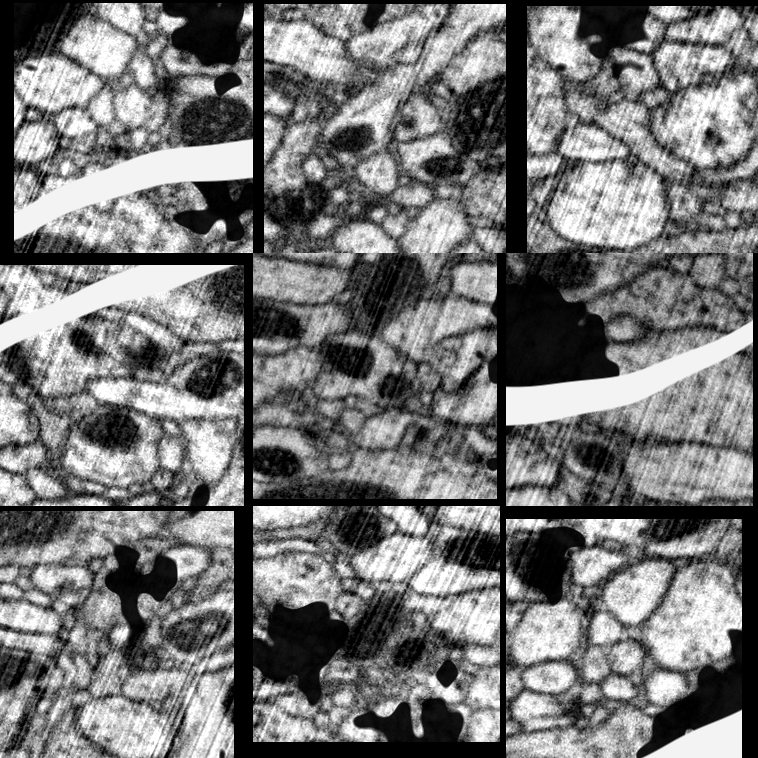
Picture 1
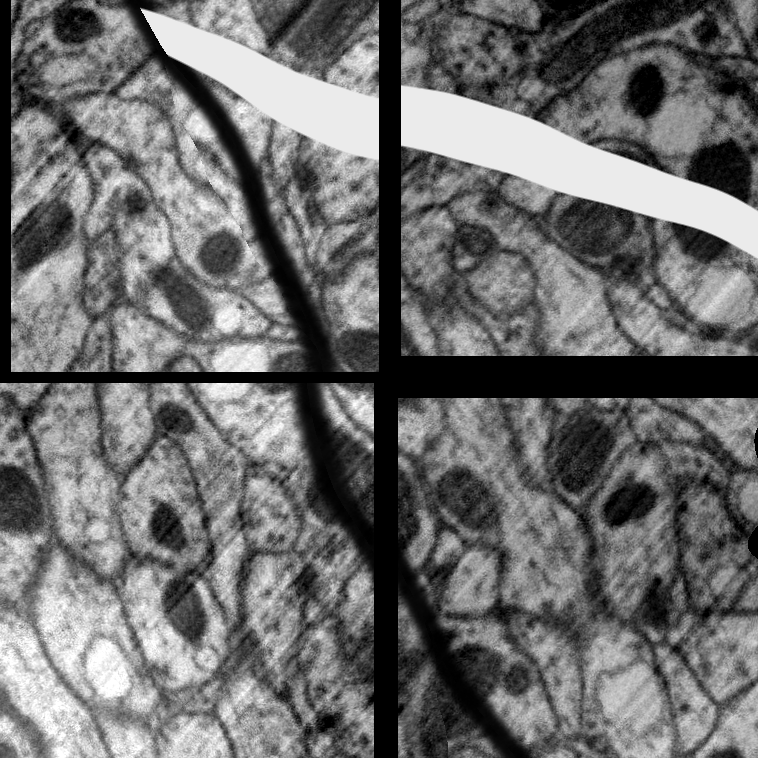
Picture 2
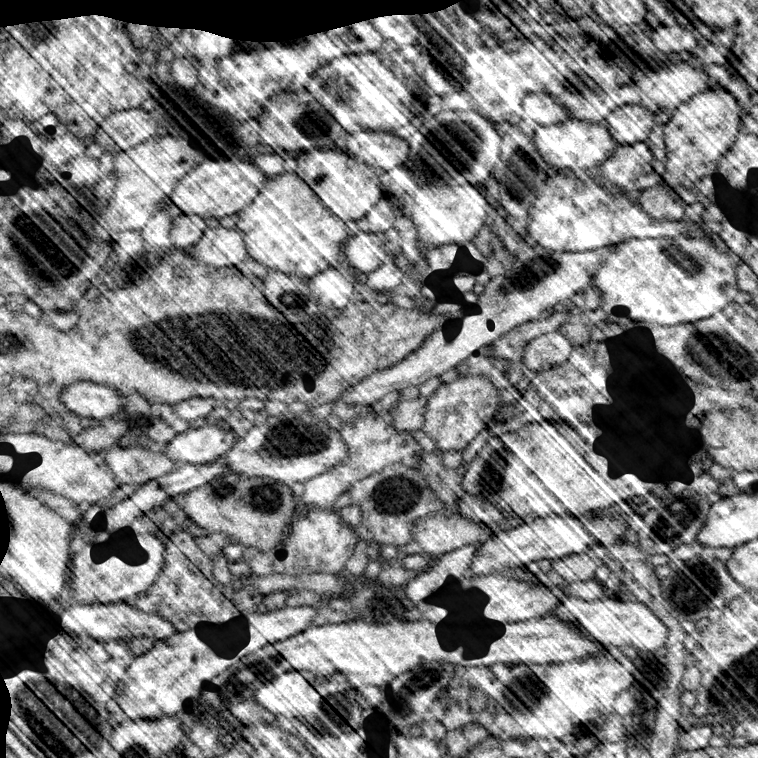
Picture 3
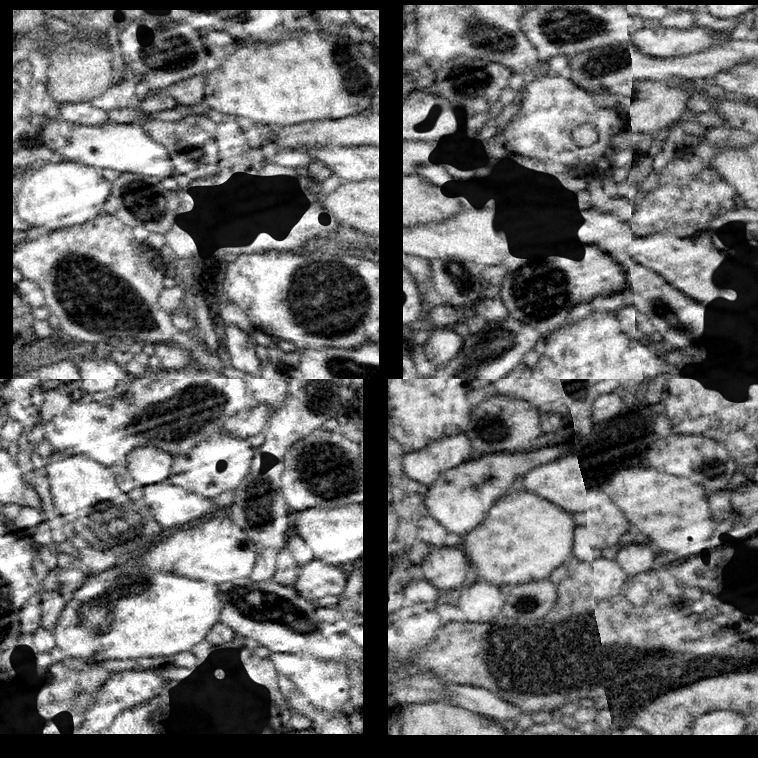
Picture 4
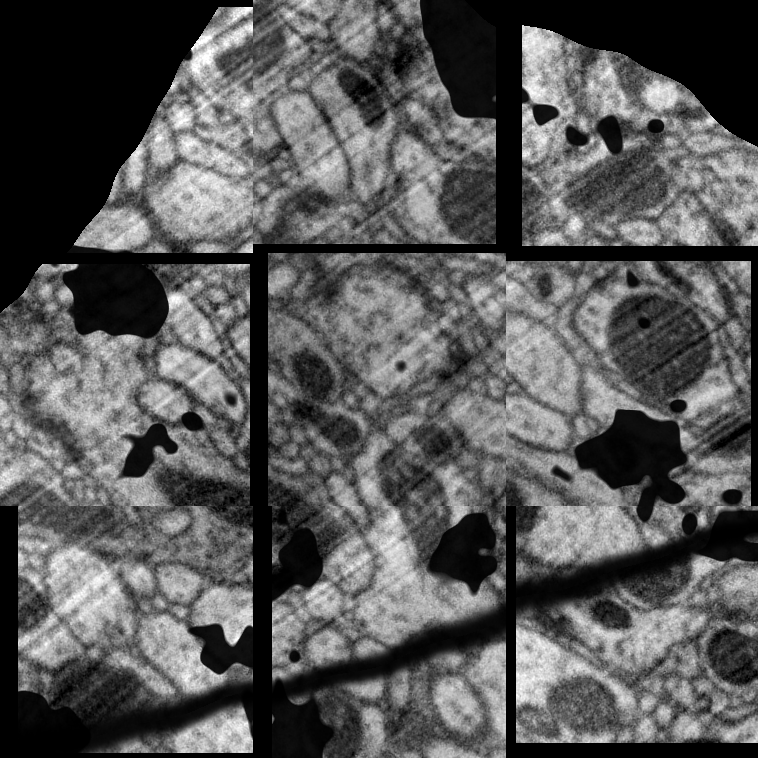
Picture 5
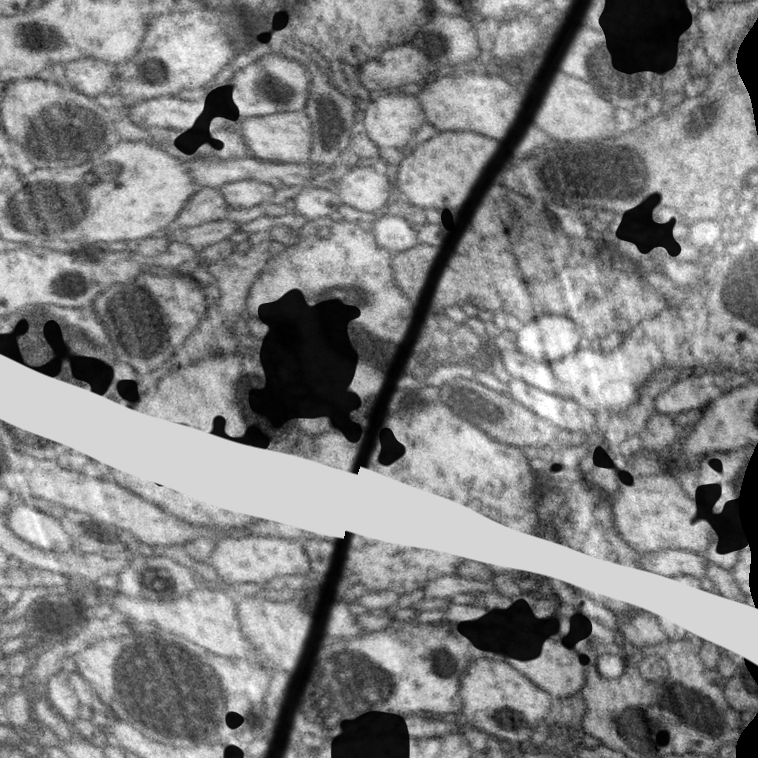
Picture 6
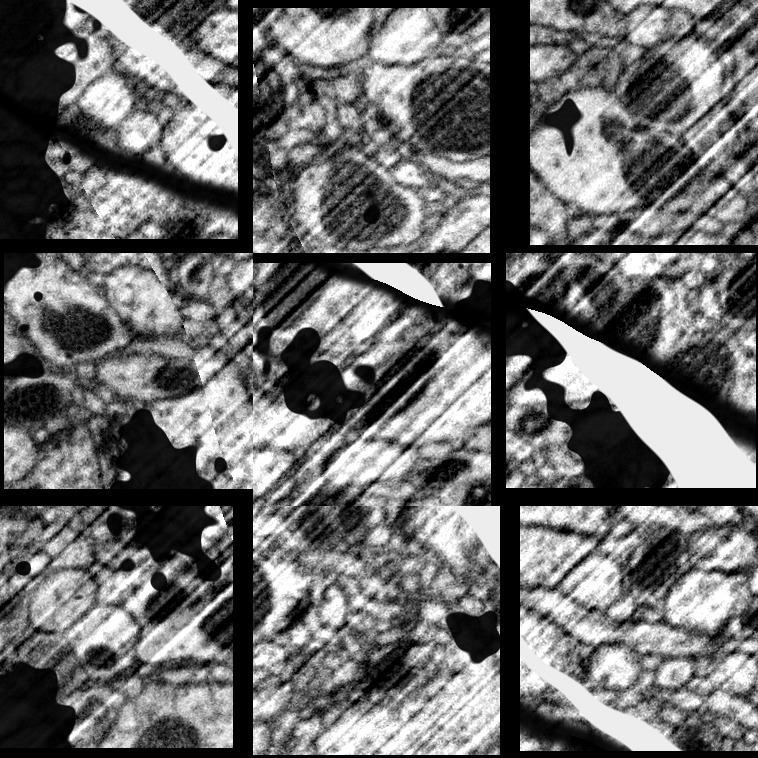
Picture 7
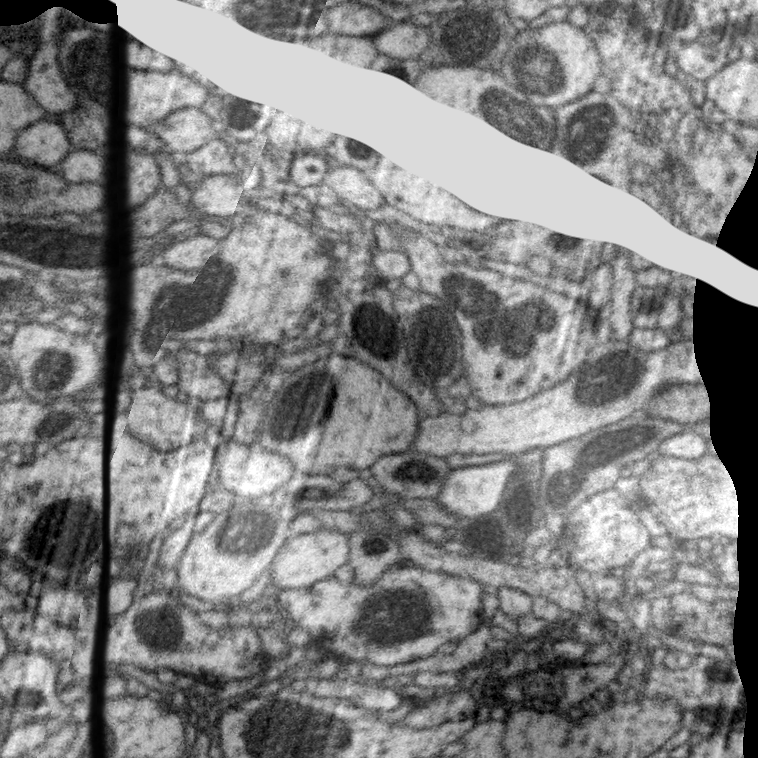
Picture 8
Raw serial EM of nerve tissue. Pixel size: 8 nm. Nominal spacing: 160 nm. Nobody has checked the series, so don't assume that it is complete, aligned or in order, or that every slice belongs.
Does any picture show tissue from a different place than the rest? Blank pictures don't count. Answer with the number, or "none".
2

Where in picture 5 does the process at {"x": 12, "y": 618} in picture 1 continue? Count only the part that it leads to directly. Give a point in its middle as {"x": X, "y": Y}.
{"x": 207, "y": 381}

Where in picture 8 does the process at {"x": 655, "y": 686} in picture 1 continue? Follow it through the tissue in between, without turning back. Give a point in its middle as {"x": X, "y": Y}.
{"x": 195, "y": 253}

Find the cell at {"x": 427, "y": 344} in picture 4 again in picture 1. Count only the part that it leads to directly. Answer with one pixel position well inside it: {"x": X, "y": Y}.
{"x": 386, "y": 430}

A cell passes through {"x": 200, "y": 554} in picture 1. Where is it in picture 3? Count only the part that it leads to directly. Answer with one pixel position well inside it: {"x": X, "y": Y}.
{"x": 87, "y": 399}

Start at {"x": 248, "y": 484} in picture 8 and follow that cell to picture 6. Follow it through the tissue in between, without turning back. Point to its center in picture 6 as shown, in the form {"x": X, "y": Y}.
{"x": 253, "y": 559}

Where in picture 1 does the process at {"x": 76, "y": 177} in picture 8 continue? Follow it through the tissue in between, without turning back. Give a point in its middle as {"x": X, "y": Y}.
{"x": 35, "y": 141}

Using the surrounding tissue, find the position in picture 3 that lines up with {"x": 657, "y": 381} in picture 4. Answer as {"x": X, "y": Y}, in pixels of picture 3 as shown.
{"x": 138, "y": 51}

